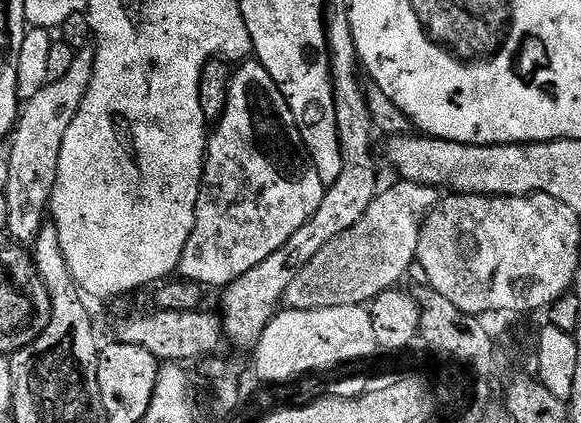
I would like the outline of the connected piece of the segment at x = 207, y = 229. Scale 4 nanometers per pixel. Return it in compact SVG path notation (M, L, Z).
M258 59L244 60L231 74L229 99L223 117L210 130L207 139L207 158L203 161L203 181L199 185L199 194L197 195L195 222L193 223L193 231L185 243L185 251L181 251L178 276L184 281L195 281L204 287L232 285L237 279L241 279L241 275L245 275L245 271L257 267L257 263L265 263L265 259L269 259L269 255L273 255L273 251L281 251L281 247L285 247L285 243L289 243L289 238L300 227L305 227L307 220L316 213L317 207L321 207L324 192L325 187L321 183L321 175L317 175L317 167L313 167L311 153L305 147L305 139L301 139L301 131L293 119L293 111L289 111L289 103L285 103L285 95L279 90L277 83L273 83L273 75L269 75L269 71L265 71L265 67Z

